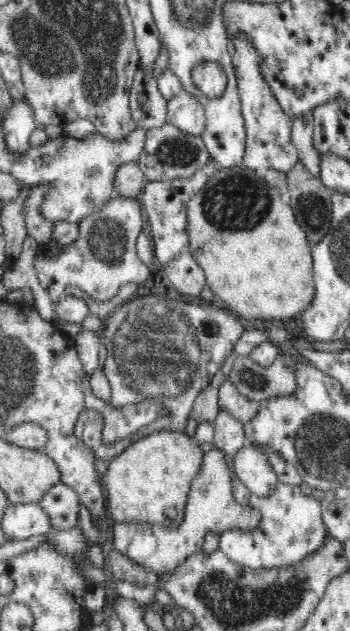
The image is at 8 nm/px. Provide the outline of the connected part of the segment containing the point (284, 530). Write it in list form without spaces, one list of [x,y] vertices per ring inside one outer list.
[[[240,479],[232,481],[233,497],[240,506],[256,508],[261,520],[254,530],[232,528],[220,534],[220,550],[235,564],[252,570],[294,567],[318,551],[327,540],[321,502],[302,493],[299,485],[278,483],[267,496],[255,495]]]

